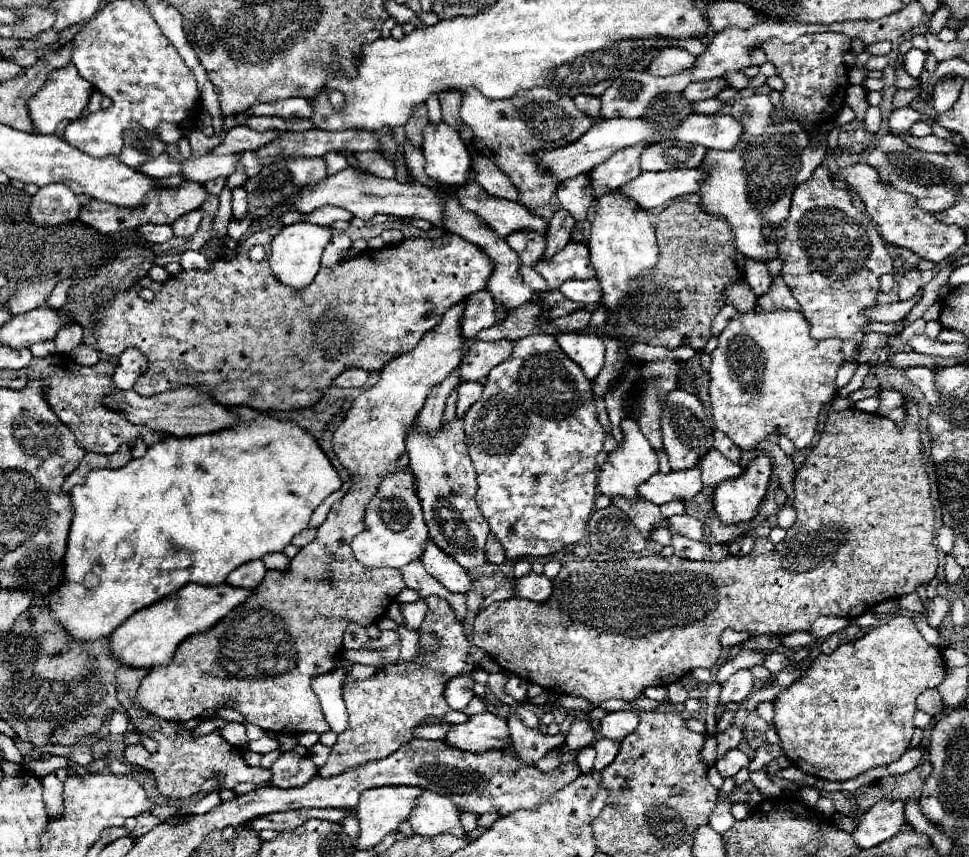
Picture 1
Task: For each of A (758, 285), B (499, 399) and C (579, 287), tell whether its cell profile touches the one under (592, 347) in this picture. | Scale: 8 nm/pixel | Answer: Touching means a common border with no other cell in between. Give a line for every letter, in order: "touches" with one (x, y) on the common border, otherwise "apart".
A: apart
B: touches (572, 359)
C: apart

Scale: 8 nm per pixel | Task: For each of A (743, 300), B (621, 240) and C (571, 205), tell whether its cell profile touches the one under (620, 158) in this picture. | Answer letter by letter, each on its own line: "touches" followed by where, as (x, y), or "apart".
A: apart
B: touches (605, 190)
C: touches (592, 185)

